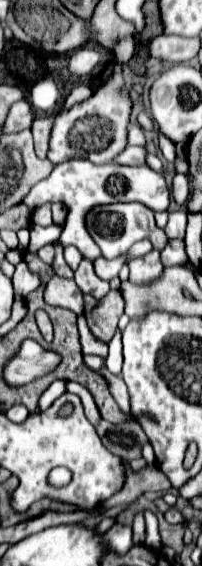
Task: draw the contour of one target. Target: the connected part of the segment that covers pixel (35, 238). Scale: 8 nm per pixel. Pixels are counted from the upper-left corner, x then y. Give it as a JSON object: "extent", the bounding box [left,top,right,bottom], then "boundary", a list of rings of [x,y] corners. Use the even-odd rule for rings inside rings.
{"extent":[27,224,62,253],"boundary":[[[35,224],[32,225],[29,230],[30,242],[27,250],[31,253],[37,253],[44,245],[51,244],[56,241],[58,237],[60,237],[60,231],[62,231],[62,227],[56,227],[56,225],[52,224],[43,228]]]}

